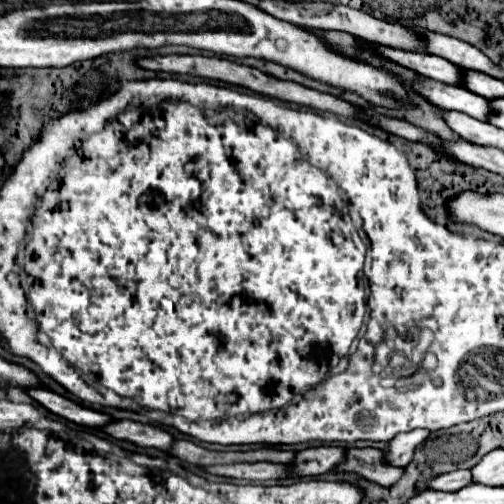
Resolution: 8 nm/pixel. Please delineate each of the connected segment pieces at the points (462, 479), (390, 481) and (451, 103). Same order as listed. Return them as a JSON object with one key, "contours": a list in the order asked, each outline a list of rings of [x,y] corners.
{"contours":[[[[460,469],[460,471],[452,471],[452,473],[444,473],[440,477],[436,477],[430,483],[430,489],[436,491],[460,491],[462,487],[472,483],[472,471],[470,469]]],[[[366,447],[366,449],[348,449],[346,461],[340,463],[336,471],[356,471],[372,483],[390,487],[402,477],[404,467],[386,465],[386,453],[382,449]]],[[[422,79],[420,83],[414,85],[414,89],[424,95],[430,103],[448,109],[448,111],[462,111],[474,119],[488,121],[490,117],[490,105],[484,97],[478,97],[476,93],[470,93],[464,87],[452,87],[452,85],[442,85],[432,79]]]]}

